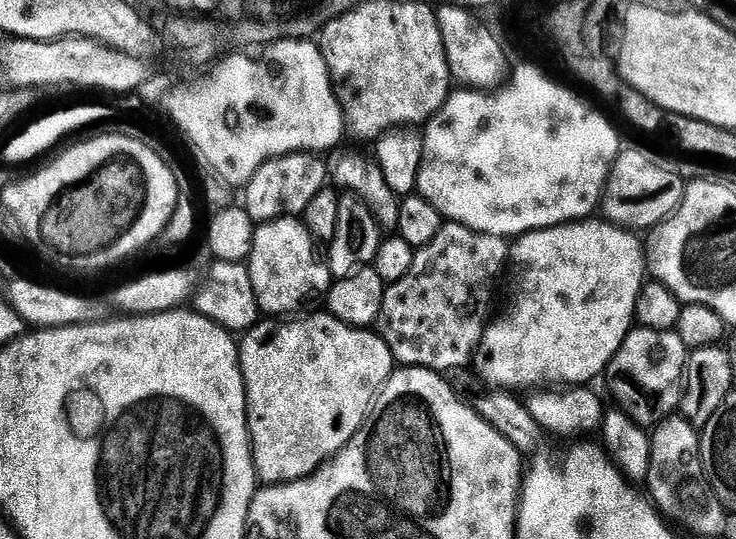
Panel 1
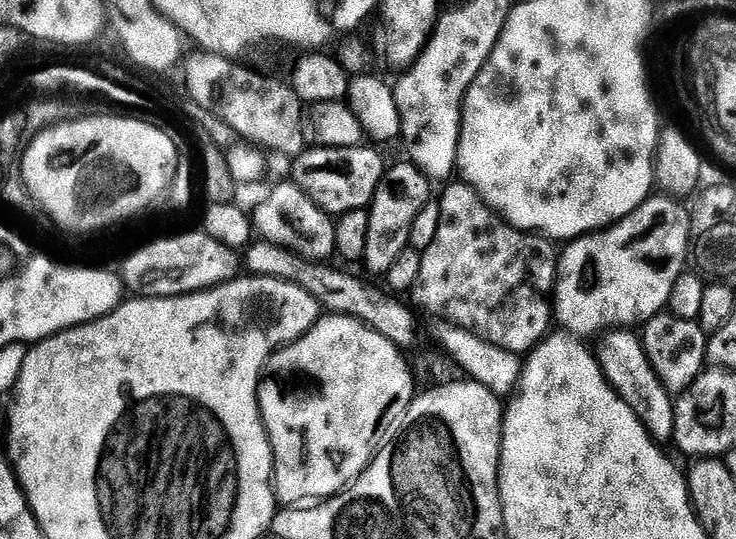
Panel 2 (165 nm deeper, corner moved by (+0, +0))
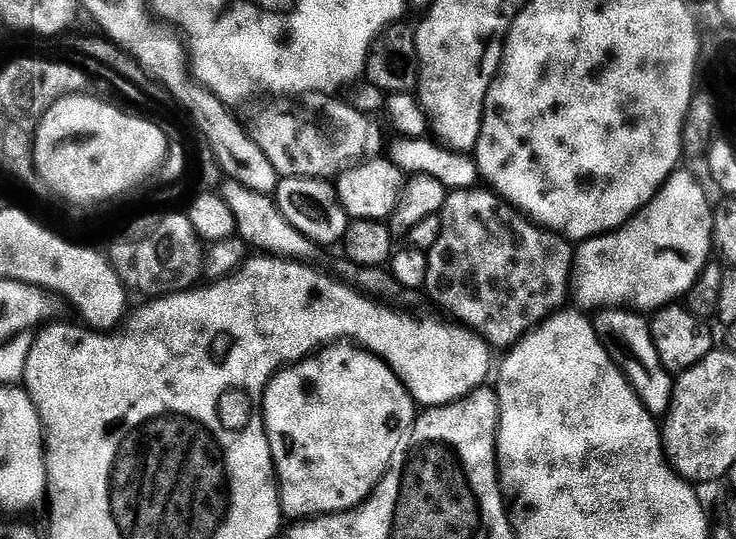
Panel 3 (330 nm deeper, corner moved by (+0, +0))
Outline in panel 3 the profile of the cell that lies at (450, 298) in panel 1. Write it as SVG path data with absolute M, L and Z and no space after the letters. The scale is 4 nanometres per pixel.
M482 187L449 191L439 215L442 234L438 242L427 249L428 273L424 288L438 307L449 312L447 315L453 321L479 333L493 349L508 350L567 305L564 303L568 296L570 300L570 285L574 280L574 248L560 233L545 231L520 209L506 206L495 191Z

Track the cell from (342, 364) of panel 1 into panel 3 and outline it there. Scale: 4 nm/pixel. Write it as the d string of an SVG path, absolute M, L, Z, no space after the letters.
M340 344L329 347L320 353L323 357L320 361L317 361L313 354L307 360L301 360L299 364L280 369L273 376L272 381L268 383L268 389L264 391L264 429L270 442L274 475L280 485L280 507L285 517L315 518L358 509L376 491L380 480L391 469L392 462L401 451L402 445L407 441L408 433L411 432L418 415L418 405L410 393L404 389L403 382L393 374L391 368L384 361L379 360L371 352L365 352L359 346Z

